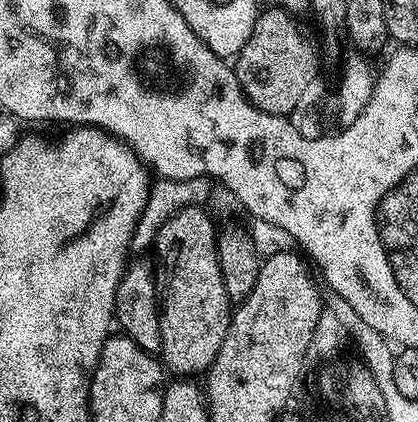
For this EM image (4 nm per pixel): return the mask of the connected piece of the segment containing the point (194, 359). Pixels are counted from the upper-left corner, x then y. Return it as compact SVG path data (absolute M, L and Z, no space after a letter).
M203 206L187 207L174 213L174 217L170 217L166 225L162 225L154 244L154 252L160 258L160 264L157 262L154 267L162 329L159 354L162 356L163 366L171 374L173 371L173 376L176 377L196 377L199 371L200 374L207 372L222 349L222 341L226 341L228 323L232 319L233 308L226 293L226 285L222 285L222 269L218 265L218 227L217 224L212 224L211 217L204 210Z

